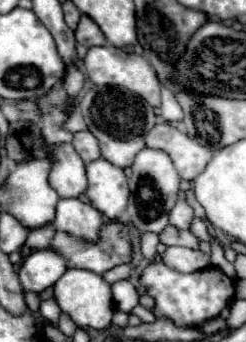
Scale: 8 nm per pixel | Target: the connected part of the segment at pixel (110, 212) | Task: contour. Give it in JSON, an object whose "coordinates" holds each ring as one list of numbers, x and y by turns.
{"coordinates":[[101,157,87,165,87,179,89,187,85,195,91,199,93,207,107,219,119,219,125,213,129,199,129,185,123,169]]}

